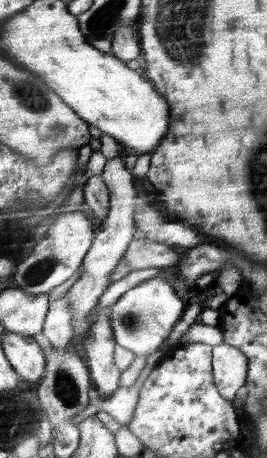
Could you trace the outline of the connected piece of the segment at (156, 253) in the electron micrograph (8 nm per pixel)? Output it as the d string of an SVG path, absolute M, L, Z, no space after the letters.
M148 238L134 240L126 253L125 261L131 263L134 270L162 267L173 269L181 261L182 255L172 250L165 242Z

